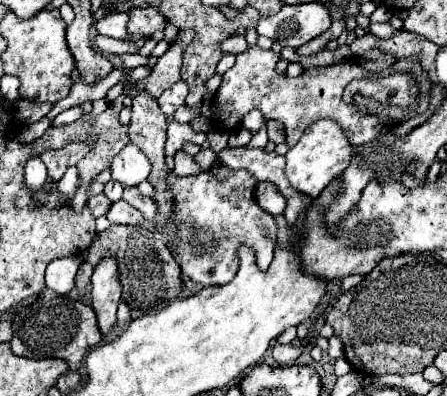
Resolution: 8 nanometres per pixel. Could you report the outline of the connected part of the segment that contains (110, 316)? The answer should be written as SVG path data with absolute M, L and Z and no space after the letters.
M106 253L92 273L92 307L98 315L98 325L104 335L110 333L116 323L116 309L120 303L122 285L118 281L118 263L112 253Z

